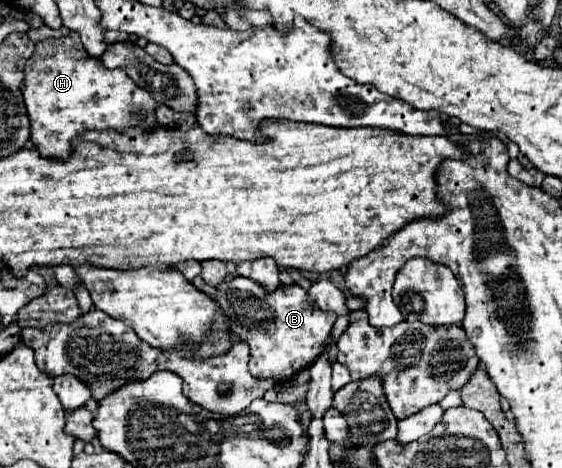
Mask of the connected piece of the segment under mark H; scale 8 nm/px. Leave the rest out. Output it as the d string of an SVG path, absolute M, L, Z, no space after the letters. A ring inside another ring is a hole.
M75 32L67 38L47 38L37 44L35 54L25 64L21 92L31 120L31 142L43 158L67 160L71 140L89 130L125 130L141 124L153 128L157 124L153 96L137 86L123 68L107 70L101 60L89 56Z

